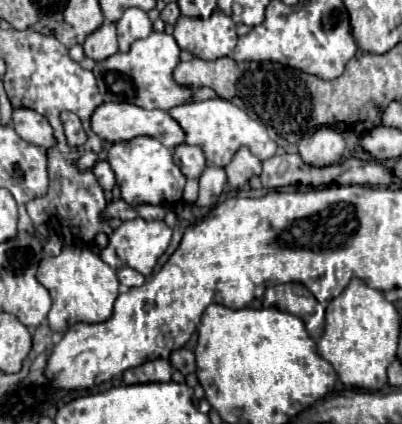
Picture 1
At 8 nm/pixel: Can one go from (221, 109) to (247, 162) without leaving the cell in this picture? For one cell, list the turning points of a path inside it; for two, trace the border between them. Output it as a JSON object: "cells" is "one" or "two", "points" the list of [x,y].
{"cells":"two","points":[[224,167],[230,163],[236,150],[241,147],[248,147],[250,152],[262,161]]}

